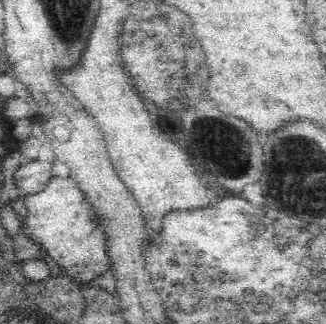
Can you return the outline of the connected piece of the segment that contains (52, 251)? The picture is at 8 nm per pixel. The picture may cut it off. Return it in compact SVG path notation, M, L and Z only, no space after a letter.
M52 176L46 189L40 193L24 196L26 216L21 231L36 245L42 245L54 263L62 267L64 276L76 283L86 283L101 277L110 270L106 255L106 232L104 224L94 219L92 204L84 198L74 179Z

